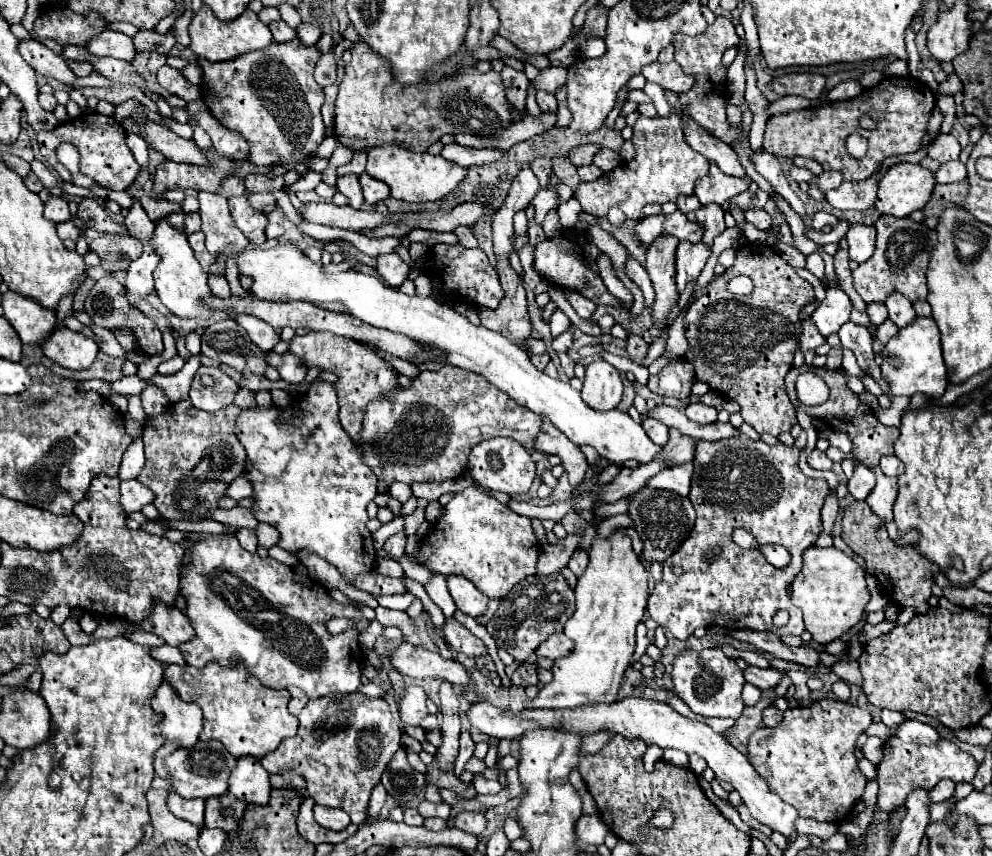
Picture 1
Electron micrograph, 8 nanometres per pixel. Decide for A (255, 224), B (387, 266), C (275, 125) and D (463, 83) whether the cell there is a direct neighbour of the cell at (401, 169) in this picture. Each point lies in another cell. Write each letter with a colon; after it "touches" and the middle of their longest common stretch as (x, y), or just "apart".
A: apart
B: apart
C: apart
D: touches (398, 144)

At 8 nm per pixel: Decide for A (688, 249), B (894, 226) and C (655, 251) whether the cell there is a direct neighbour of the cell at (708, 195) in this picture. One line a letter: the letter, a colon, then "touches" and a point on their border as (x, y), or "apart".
A: apart
B: apart
C: apart

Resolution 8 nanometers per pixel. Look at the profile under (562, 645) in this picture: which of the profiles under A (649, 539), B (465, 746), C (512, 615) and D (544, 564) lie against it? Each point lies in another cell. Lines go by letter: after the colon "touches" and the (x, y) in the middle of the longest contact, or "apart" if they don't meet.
A: apart
B: apart
C: touches (546, 638)
D: apart

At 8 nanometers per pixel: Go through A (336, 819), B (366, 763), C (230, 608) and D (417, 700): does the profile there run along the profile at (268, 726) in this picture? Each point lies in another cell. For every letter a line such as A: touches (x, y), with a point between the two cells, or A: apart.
A: apart
B: touches (283, 739)
C: touches (234, 666)
D: apart

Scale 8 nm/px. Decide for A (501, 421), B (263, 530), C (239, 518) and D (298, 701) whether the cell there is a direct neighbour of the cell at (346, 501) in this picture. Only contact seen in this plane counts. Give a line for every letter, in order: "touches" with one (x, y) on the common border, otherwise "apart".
A: touches (367, 465)
B: touches (274, 527)
C: touches (254, 515)
D: apart

